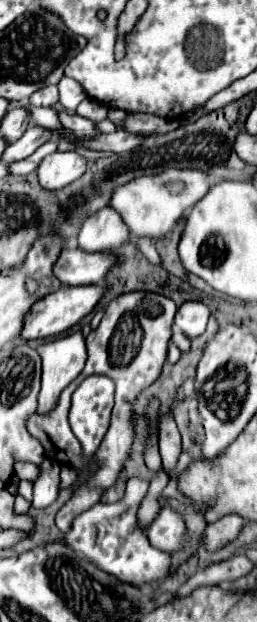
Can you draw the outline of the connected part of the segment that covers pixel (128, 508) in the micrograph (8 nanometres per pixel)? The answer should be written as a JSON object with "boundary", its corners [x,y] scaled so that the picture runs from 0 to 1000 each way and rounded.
{"boundary":[[[514,767],[490,783],[490,799],[451,809],[374,809],[342,822],[311,825],[280,850],[257,857],[257,873],[296,886],[311,895],[405,915],[412,921],[444,921],[475,934],[521,934],[521,941],[576,941],[623,928],[638,928],[661,915],[661,892],[615,886],[584,876],[568,857],[537,844],[537,818],[553,802],[568,799],[576,777],[560,770]]]}

